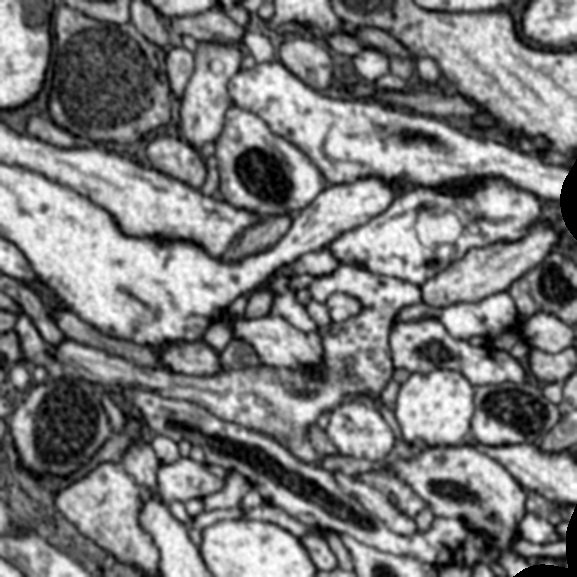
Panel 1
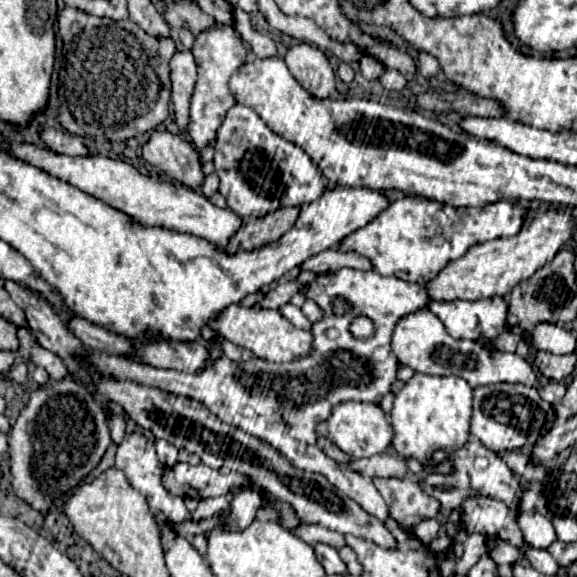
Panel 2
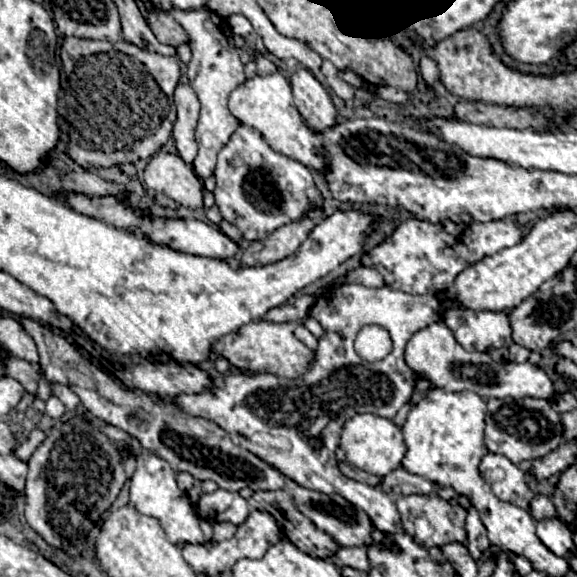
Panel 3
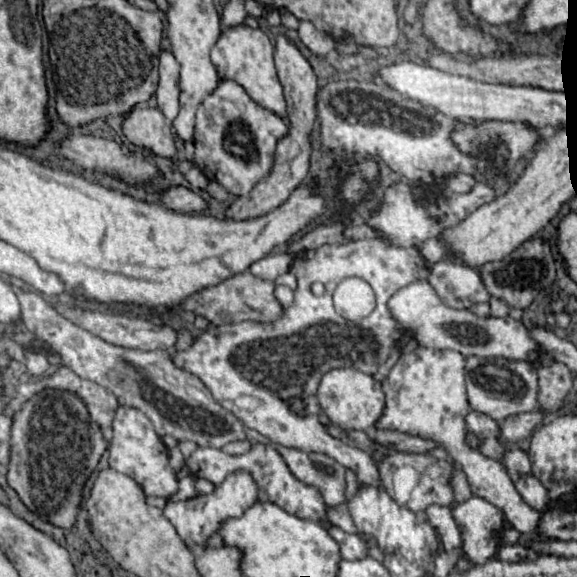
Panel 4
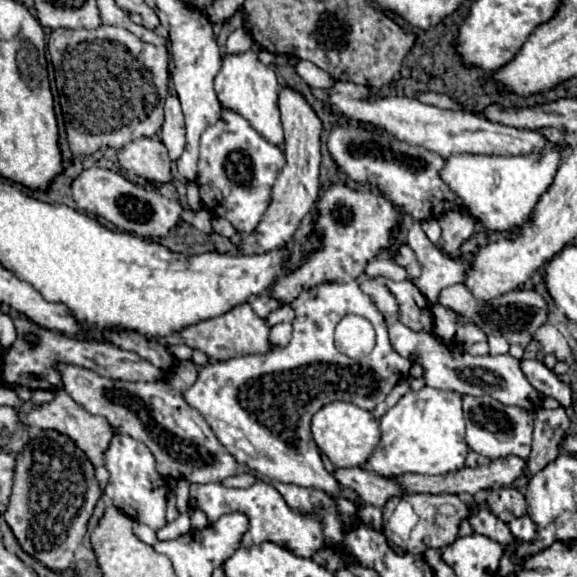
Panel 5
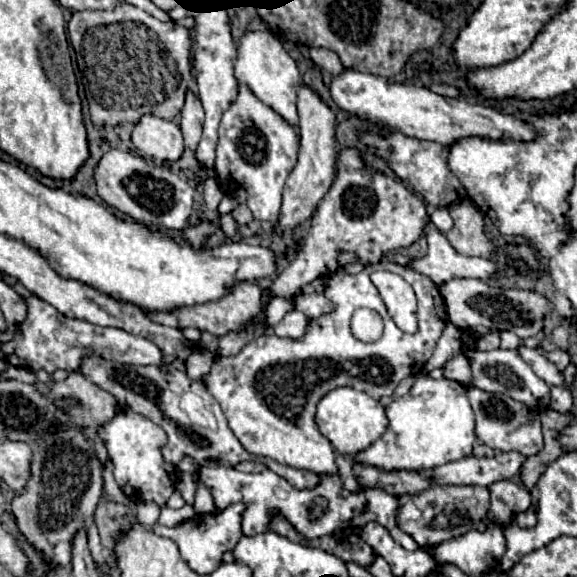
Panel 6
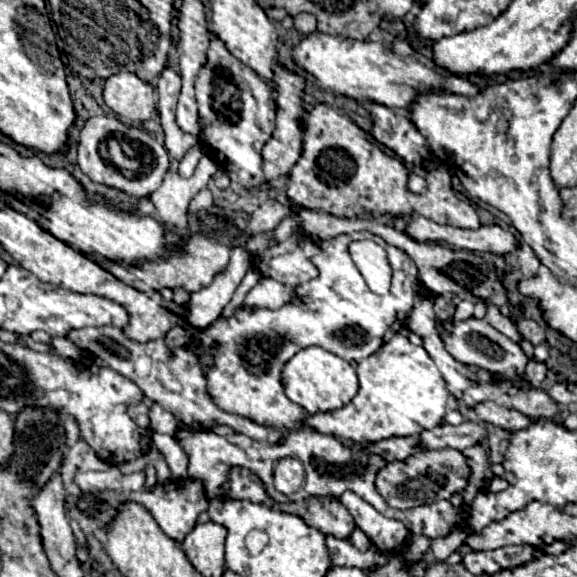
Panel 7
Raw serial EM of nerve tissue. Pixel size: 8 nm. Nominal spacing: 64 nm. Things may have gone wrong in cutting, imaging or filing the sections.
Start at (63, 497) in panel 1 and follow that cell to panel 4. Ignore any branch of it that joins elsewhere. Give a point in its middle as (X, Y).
(136, 535)

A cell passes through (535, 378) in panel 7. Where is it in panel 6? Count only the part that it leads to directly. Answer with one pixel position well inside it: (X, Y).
(561, 400)

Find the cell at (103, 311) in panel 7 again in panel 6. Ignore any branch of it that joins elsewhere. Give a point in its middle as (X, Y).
(44, 343)

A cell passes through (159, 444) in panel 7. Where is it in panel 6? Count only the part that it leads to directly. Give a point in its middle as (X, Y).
(204, 504)

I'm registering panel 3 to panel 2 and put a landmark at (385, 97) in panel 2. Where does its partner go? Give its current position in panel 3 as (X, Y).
(385, 113)

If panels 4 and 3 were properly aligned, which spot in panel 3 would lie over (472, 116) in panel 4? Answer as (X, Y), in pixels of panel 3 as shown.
(492, 159)

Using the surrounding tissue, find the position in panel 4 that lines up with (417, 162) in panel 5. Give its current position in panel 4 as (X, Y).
(415, 123)

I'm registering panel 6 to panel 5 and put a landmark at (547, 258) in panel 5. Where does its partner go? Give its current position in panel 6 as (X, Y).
(560, 253)

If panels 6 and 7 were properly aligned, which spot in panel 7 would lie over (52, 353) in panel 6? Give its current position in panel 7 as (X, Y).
(26, 314)

